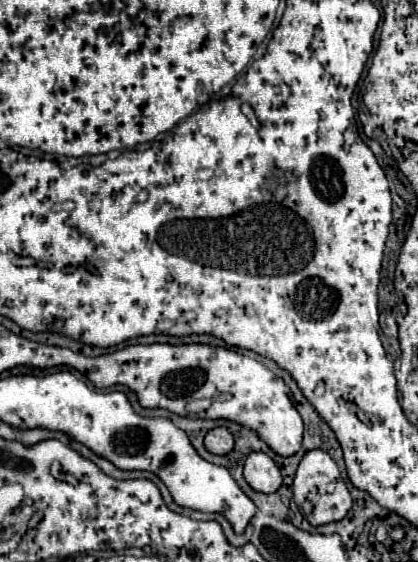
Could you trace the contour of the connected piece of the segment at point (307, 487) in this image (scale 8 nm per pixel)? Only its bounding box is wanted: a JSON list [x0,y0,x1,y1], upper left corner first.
[293,450,353,526]

